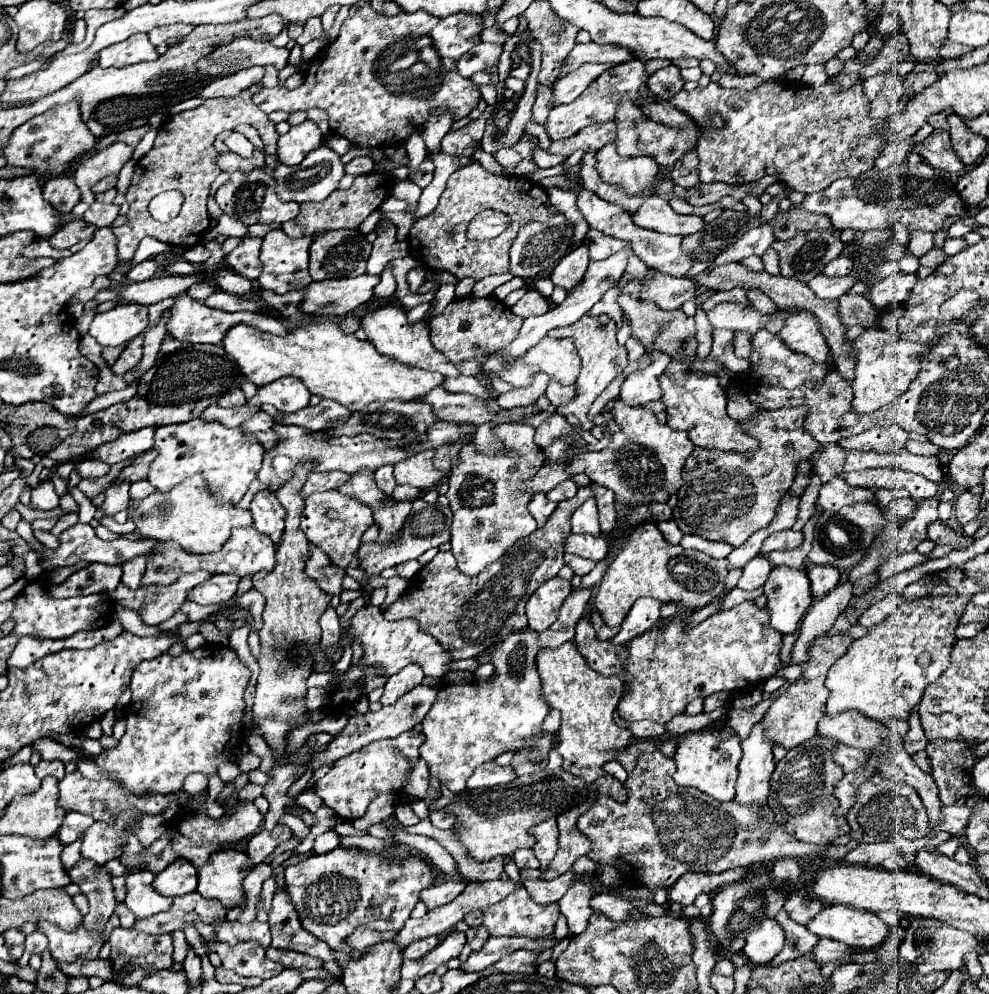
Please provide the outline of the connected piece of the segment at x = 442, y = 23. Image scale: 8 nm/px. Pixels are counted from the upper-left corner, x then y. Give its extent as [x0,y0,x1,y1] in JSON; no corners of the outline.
[253,1,481,147]

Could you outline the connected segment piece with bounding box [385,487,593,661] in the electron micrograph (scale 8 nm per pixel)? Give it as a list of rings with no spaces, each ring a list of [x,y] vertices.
[[[579,487],[573,499],[561,501],[557,505],[541,529],[525,539],[519,539],[497,563],[491,563],[491,567],[487,567],[477,577],[461,575],[451,551],[437,553],[435,559],[421,567],[419,573],[409,581],[405,593],[385,611],[385,619],[417,619],[421,629],[433,635],[455,661],[477,657],[501,643],[505,635],[523,631],[527,627],[525,603],[541,583],[555,577],[563,567],[565,539],[571,535],[569,519],[573,511],[589,497],[593,497],[593,491],[589,487]]]

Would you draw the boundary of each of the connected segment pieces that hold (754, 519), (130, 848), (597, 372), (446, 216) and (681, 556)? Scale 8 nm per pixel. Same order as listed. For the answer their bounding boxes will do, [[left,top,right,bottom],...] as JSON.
[[673,407,819,547],[119,801,263,875],[549,315,627,429],[407,161,553,281],[593,521,725,627]]

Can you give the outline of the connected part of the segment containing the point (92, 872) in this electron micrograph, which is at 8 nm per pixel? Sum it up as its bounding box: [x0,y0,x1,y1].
[69,859,117,939]

